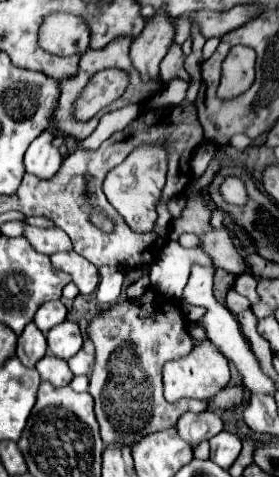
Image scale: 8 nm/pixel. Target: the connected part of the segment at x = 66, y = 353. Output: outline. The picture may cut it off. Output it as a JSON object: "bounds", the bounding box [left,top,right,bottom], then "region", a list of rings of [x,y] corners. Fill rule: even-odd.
{"bounds":[46,320,82,360],"region":[[[64,320],[62,324],[54,326],[48,334],[46,334],[46,340],[48,340],[48,350],[62,358],[62,360],[68,360],[72,358],[80,348],[82,348],[82,334],[80,334],[80,328],[78,324],[70,322],[70,320]]]}

